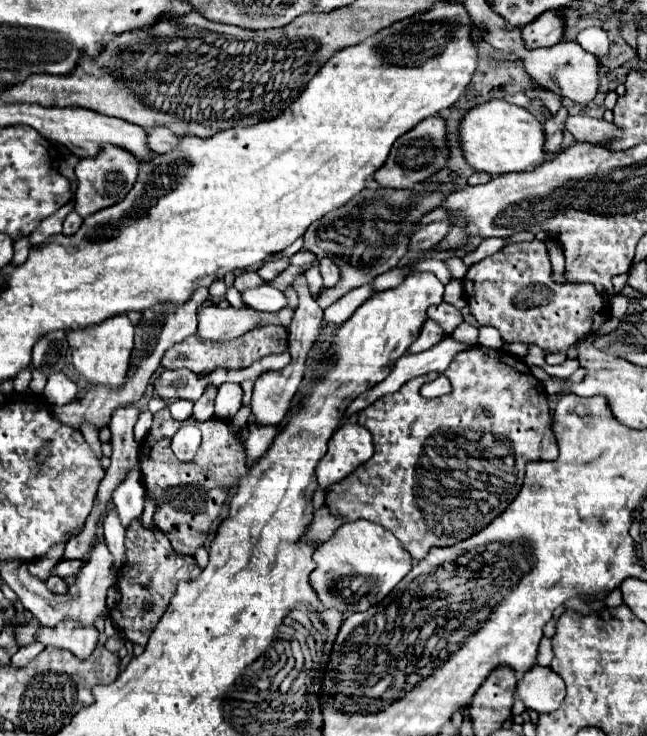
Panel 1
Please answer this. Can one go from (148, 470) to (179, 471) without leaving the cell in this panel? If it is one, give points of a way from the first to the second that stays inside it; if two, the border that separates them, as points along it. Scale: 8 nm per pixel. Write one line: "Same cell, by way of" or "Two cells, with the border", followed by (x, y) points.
Same cell, by way of (164, 470)

